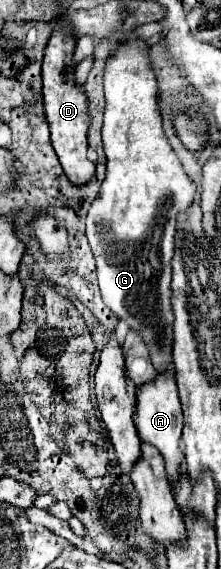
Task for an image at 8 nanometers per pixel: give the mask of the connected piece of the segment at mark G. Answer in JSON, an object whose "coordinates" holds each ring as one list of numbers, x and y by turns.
{"coordinates":[[129,30,125,38,113,48,107,58,105,74,105,122,103,122,103,146,107,154,107,176,101,184,97,198,85,218,85,234,91,252,97,262,97,278,105,304,125,320,133,330,141,332,151,352,151,362,157,372,171,370,171,346,173,346,173,314,171,314,171,256,175,248,177,214,195,200,197,184,187,176,183,164,179,162,175,150,165,138,161,126,161,112,157,106,157,78,149,60,149,46,139,38,139,34]]}

